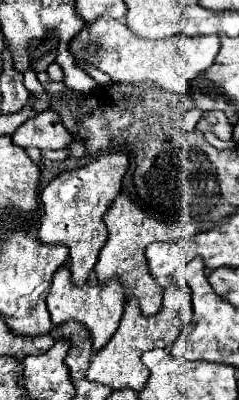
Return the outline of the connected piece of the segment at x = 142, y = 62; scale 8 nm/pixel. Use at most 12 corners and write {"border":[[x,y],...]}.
{"border":[[101,16],[69,52],[117,84],[183,94],[219,34],[141,38]]}

